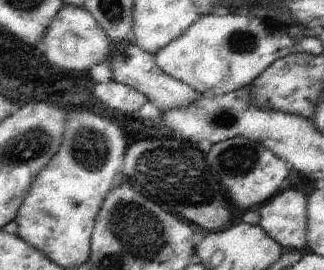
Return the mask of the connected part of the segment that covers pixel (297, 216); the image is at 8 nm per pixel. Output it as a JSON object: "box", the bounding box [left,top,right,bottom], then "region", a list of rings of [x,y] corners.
{"box":[256,188,307,251],"region":[[[284,188],[273,198],[266,200],[256,208],[260,215],[259,226],[284,250],[307,251],[307,198],[298,190]]]}

